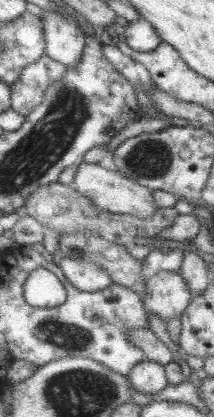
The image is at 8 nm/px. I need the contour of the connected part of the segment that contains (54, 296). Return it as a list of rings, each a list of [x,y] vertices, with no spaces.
[[[40,267],[30,272],[24,282],[24,300],[36,308],[54,308],[62,305],[66,293],[53,273]]]

